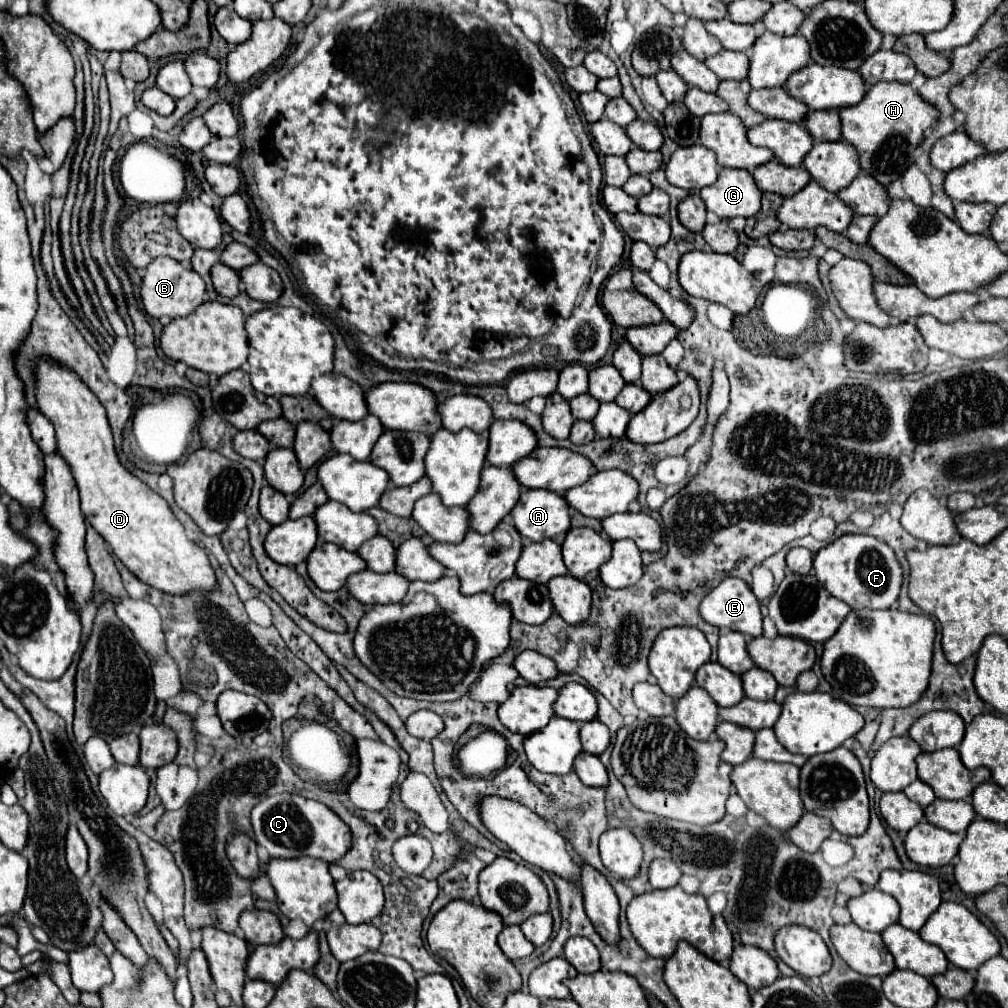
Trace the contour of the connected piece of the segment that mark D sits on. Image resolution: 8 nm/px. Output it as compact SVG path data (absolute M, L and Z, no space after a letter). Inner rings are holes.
M38 361L36 377L38 409L56 429L58 453L70 465L76 479L82 513L112 545L116 557L144 583L166 593L212 589L216 577L206 553L186 537L184 527L172 515L168 503L120 463L106 411L96 395L78 379L78 375L52 361Z

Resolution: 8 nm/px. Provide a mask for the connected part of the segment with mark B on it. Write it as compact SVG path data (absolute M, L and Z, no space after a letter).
M158 257L154 259L146 273L144 273L144 283L142 283L142 305L150 317L182 317L190 315L192 311L198 309L198 305L204 303L204 293L206 293L206 283L202 277L194 271L184 267L182 263L174 261L172 257Z

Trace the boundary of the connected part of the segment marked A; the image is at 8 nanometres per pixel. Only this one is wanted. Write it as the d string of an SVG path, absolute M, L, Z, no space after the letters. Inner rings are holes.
M524 489L510 519L528 541L554 539L570 529L566 499L548 489Z

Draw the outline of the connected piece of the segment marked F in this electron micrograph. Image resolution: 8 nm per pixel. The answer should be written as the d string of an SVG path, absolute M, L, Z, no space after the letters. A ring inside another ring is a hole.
M842 535L814 555L814 573L824 589L852 609L888 609L898 599L902 569L894 551L868 535Z

